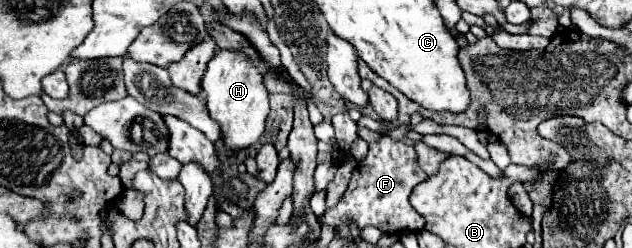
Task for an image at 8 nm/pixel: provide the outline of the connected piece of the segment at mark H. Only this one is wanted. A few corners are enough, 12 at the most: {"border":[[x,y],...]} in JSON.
{"border":[[217,50],[203,76],[229,150],[261,138],[269,94],[245,54]]}

